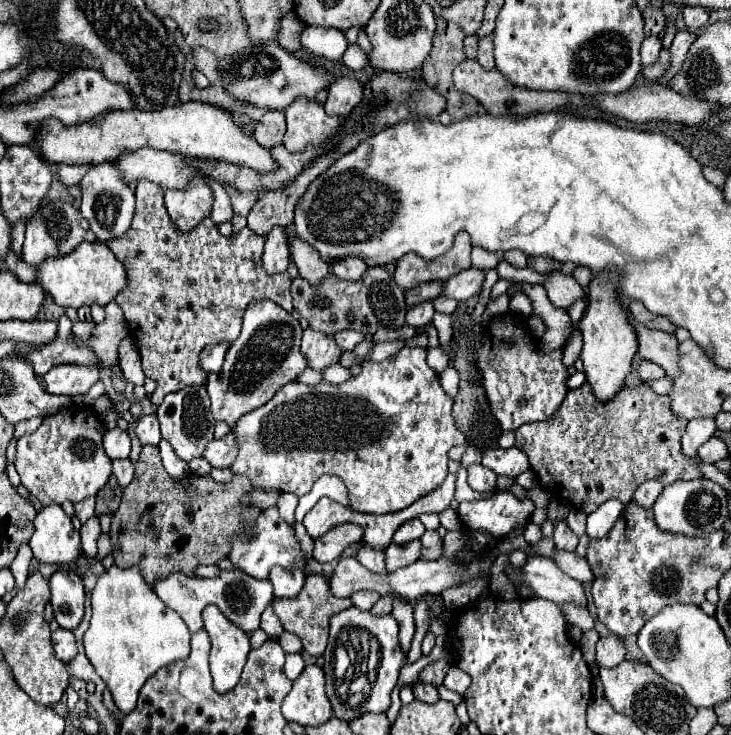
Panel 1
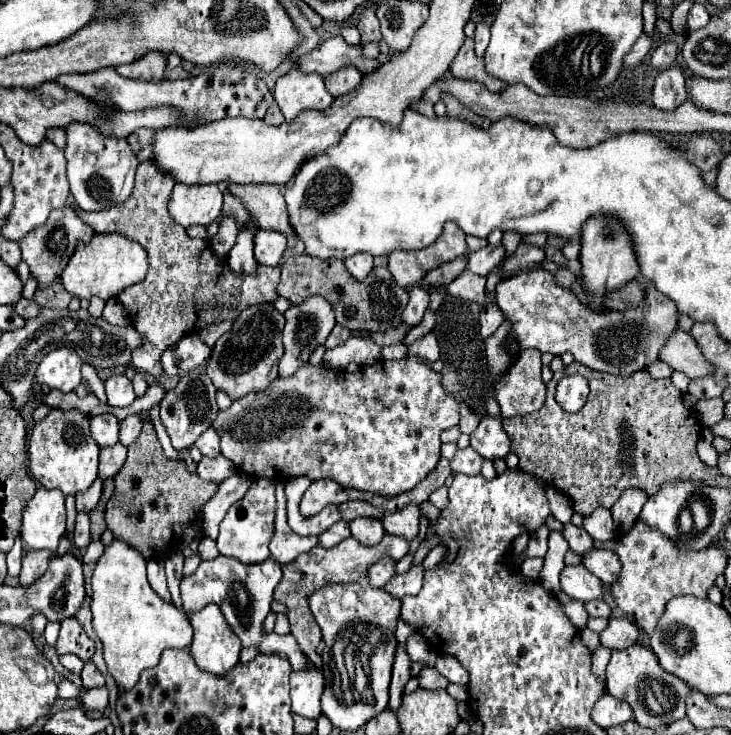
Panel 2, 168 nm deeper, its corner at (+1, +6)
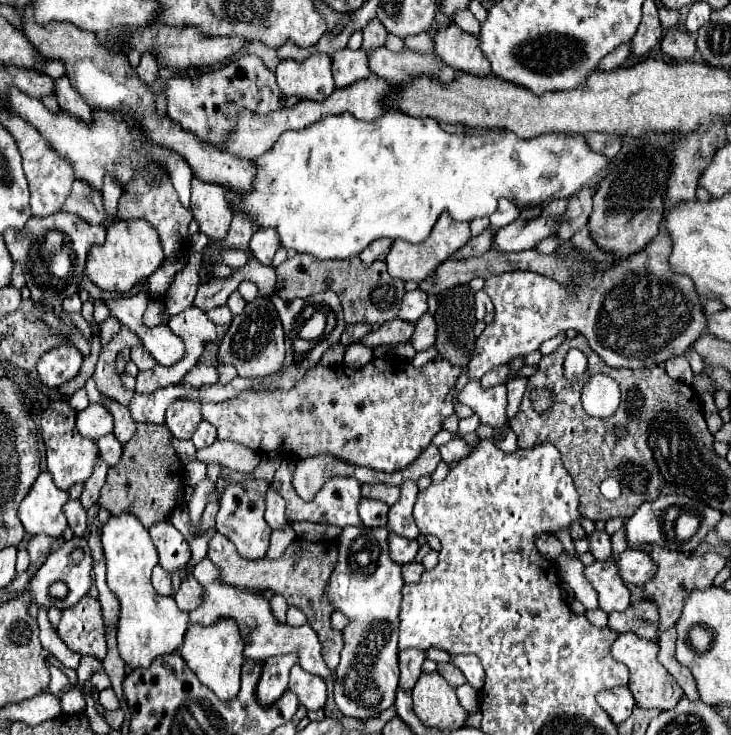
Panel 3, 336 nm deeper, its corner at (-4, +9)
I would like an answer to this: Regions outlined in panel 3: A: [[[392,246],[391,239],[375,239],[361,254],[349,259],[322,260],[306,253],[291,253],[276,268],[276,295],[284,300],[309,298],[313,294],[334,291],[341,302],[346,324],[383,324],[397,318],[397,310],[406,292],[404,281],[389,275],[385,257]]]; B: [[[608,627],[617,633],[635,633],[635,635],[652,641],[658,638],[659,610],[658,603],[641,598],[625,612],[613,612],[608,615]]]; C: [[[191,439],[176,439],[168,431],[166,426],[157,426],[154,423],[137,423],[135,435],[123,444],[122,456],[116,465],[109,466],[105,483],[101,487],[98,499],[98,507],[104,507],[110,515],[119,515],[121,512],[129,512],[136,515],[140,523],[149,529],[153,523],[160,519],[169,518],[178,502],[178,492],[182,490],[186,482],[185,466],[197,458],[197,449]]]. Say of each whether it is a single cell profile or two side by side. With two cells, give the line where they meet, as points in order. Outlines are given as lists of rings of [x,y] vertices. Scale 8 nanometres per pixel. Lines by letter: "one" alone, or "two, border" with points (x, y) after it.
A: two, border (360, 254), (360, 259), (367, 265), (378, 257), (382, 258)
B: one
C: two, border (170, 434), (170, 445), (184, 466)

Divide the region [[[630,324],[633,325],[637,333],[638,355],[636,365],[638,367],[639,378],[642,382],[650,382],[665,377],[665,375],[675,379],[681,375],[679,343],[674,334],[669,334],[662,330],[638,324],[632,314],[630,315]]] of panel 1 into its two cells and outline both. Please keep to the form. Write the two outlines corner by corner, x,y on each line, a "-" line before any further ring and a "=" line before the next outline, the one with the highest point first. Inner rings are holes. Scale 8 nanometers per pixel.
632,314
630,324
637,333
637,360
644,359
654,362
665,370
666,375
675,379
681,375
679,343
674,334
638,324
=
637,360
636,365
638,367
639,378
642,382
650,382
665,377
666,372
654,362
648,362
648,360

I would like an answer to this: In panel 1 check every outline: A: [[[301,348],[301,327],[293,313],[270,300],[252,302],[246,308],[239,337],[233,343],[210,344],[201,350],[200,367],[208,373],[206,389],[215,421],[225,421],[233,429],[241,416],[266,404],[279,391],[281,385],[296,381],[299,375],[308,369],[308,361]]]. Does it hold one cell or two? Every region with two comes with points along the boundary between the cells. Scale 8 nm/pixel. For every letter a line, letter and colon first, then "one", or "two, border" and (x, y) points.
A: two, border (230, 343), (224, 353), (220, 370), (208, 374)

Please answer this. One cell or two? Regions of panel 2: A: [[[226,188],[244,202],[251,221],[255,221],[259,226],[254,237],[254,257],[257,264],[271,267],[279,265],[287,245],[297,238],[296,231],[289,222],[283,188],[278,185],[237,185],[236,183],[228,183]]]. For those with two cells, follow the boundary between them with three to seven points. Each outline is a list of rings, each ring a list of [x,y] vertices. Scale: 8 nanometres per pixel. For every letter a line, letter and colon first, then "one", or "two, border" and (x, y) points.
A: two, border (259, 229), (271, 228), (277, 230), (289, 242)

